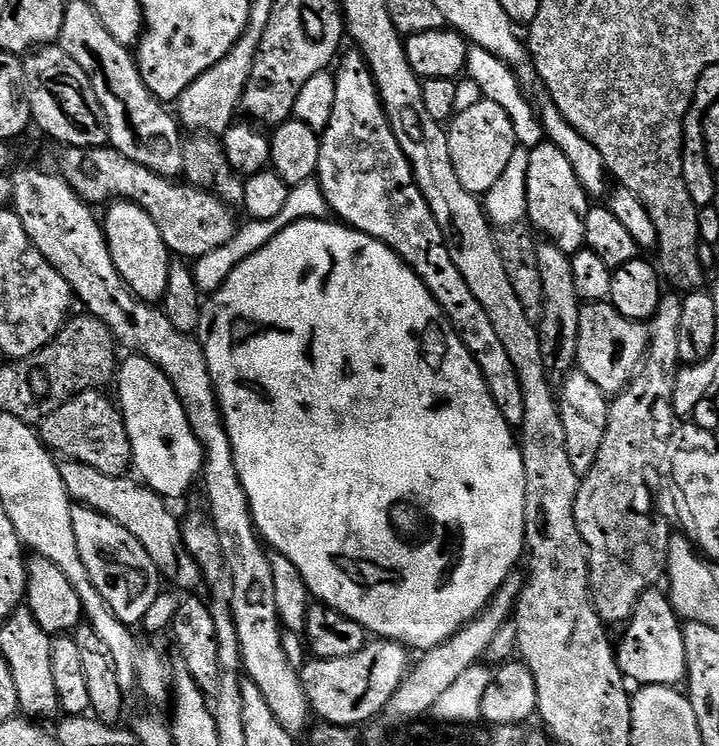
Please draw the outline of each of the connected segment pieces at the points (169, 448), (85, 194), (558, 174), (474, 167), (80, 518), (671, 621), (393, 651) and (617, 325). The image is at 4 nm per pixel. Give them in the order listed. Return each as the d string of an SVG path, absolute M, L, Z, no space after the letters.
M132 354L127 358L129 360L125 364L123 361L118 368L118 384L120 380L118 407L124 414L124 425L128 428L128 437L132 447L132 464L140 471L139 479L147 487L169 501L176 500L179 496L186 495L191 490L192 483L195 480L197 483L198 477L201 475L202 449L200 443L188 438L180 440L186 436L186 424L183 419L168 420L168 412L174 412L174 414L180 412L180 403L174 398L170 398L170 385L166 374L162 374L162 370L158 370L158 366L151 364L144 356Z
M111 146L102 148L65 147L61 152L64 153L60 156L58 171L63 176L64 181L82 197L85 204L97 206L96 204L105 203L104 205L107 205L109 202L131 200L133 204L146 210L146 214L150 214L150 218L154 218L154 226L158 226L169 253L176 255L177 252L180 255L177 257L199 258L210 254L210 250L218 250L218 246L226 246L226 242L230 242L238 229L237 221L232 221L233 209L222 203L212 193L204 191L203 188L194 188L187 182L177 182L167 176L160 176L146 166L138 166L138 162L130 162L130 158L126 158L126 154L117 152Z
M541 142L530 150L526 202L528 203L527 223L547 243L558 246L558 250L569 254L579 252L585 247L586 214L590 207L590 197L578 182L578 174L574 174L566 154L562 154L562 150L558 150L558 146L550 142Z
M481 98L470 110L457 112L447 125L450 142L450 162L454 162L454 170L458 173L458 182L466 186L466 190L483 194L502 178L510 156L517 148L514 122L510 122L506 110L498 106L498 102Z
M83 506L72 509L72 529L78 542L78 554L86 564L86 570L90 570L90 582L98 586L98 594L106 598L110 610L114 610L120 621L129 626L139 625L162 591L160 572L150 554L146 554L142 542L118 522Z
M655 587L642 594L632 617L626 621L624 637L618 640L616 660L620 663L620 671L636 686L680 686L688 675L682 621L676 615L669 593L660 591L659 587Z
M376 638L358 654L350 654L350 658L309 659L309 664L299 669L309 709L315 715L317 712L323 723L337 724L343 728L361 726L375 716L377 719L410 672L408 655L410 652L405 645Z
M610 302L585 303L580 310L576 368L586 374L605 396L615 398L639 369L648 350L649 335L647 323L626 318Z

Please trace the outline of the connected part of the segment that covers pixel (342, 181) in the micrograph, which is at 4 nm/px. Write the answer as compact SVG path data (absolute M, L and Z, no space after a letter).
M345 51L339 61L340 69L335 69L336 89L334 90L334 114L330 114L330 126L320 136L320 157L316 167L316 176L320 189L328 202L329 209L337 212L339 219L349 228L366 234L387 248L393 248L406 263L418 274L418 278L430 290L430 294L438 302L438 306L446 314L452 329L462 338L466 350L478 362L482 374L486 378L486 386L506 422L514 430L519 430L526 418L526 401L522 398L522 382L518 382L518 370L514 370L514 362L506 355L502 342L490 322L486 310L474 298L470 286L466 286L466 278L458 274L458 266L454 266L454 258L450 258L450 250L446 246L446 238L442 238L442 230L438 230L438 222L434 222L434 214L430 214L430 206L426 206L426 198L422 198L422 190L418 190L418 182L412 173L406 154L402 154L402 146L398 146L398 138L394 138L394 130L390 130L390 122L386 118L386 110L380 101L376 82L368 63L359 51Z

